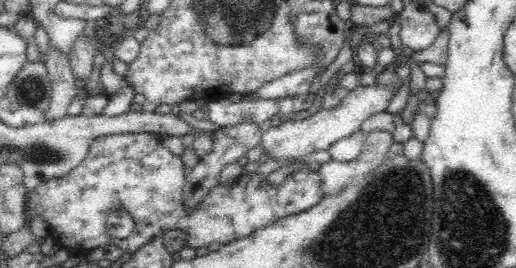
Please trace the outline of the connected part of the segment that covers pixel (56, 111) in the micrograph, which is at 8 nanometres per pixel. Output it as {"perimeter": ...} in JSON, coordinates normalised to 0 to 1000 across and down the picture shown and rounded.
{"perimeter":[[[97,179],[85,213],[85,231],[99,299],[99,362],[95,362],[95,399],[83,422],[83,451],[103,451],[132,429],[130,407],[153,332],[136,246],[136,209]]]}

